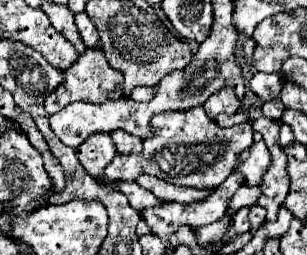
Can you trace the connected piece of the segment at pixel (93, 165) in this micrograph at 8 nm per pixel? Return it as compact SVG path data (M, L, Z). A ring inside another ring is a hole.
M95 134L91 138L87 138L87 142L83 142L79 146L79 162L81 166L99 182L99 184L105 184L113 190L119 190L117 182L115 180L105 180L101 178L103 176L103 170L105 166L109 166L111 158L117 154L115 150L115 144L111 142L111 136L109 134Z

